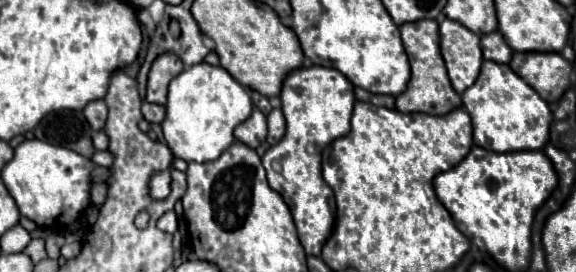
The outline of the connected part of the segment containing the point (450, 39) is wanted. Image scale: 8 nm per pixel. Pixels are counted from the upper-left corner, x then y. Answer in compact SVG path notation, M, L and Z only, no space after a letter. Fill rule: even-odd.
M456 20L440 24L440 50L448 68L450 82L458 94L474 84L482 66L480 36Z

